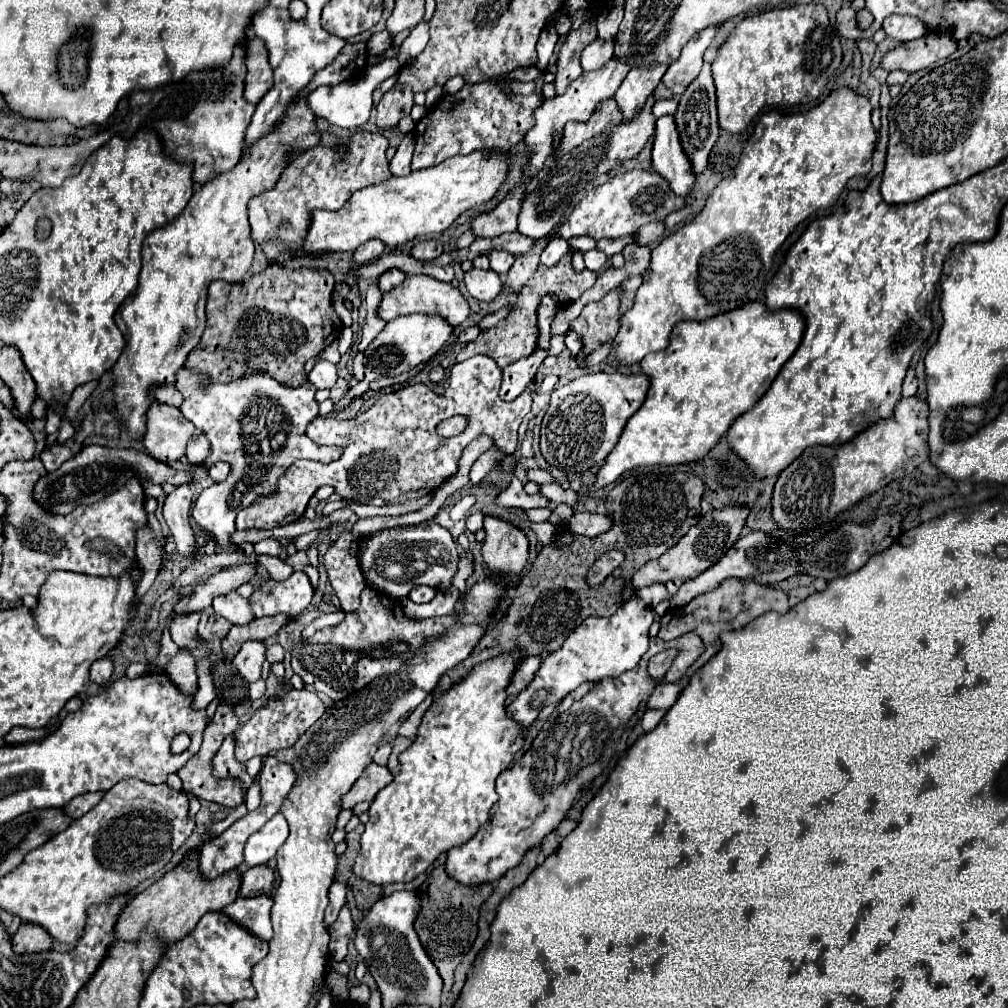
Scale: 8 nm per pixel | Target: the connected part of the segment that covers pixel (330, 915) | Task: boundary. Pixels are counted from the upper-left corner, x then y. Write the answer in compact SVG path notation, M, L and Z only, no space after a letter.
M334 881L330 891L328 891L328 907L326 907L326 917L324 917L324 923L326 927L330 927L336 917L338 917L338 911L342 909L344 901L346 901L346 885L342 881Z

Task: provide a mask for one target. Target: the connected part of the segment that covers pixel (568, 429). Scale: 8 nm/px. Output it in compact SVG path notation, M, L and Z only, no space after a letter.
M588 373L564 387L552 391L550 407L542 419L540 451L544 459L566 473L582 473L594 465L602 465L612 451L626 421L642 407L650 379L644 373L622 375L614 373Z

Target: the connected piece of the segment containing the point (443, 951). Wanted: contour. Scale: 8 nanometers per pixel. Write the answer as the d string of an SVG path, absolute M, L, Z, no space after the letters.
M434 865L428 875L426 875L426 881L418 887L416 895L420 899L420 913L414 921L414 929L418 933L418 939L422 943L422 947L426 949L426 953L430 955L430 959L434 961L434 965L438 967L438 973L442 975L444 979L444 991L450 993L452 989L452 983L454 983L454 969L456 965L462 961L462 957L470 951L474 939L476 939L476 921L478 921L478 909L480 905L488 899L488 895L492 893L492 883L484 883L484 885L462 885L458 883L456 879L452 879L446 871L444 871L444 865Z

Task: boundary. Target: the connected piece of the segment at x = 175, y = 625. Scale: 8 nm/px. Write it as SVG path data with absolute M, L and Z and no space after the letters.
M200 613L174 615L170 623L170 635L172 635L172 641L180 649L202 649L204 647L204 641L198 639L198 621L200 621Z

